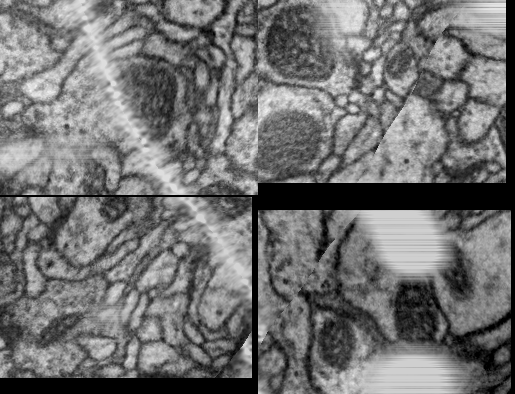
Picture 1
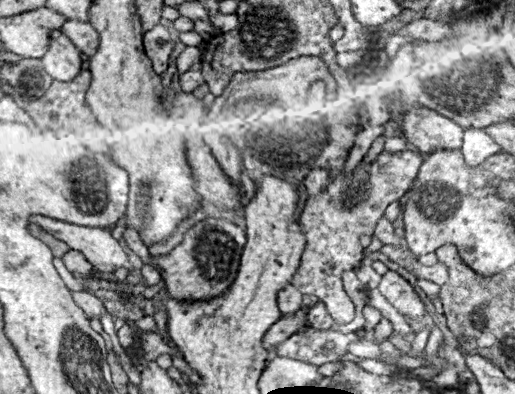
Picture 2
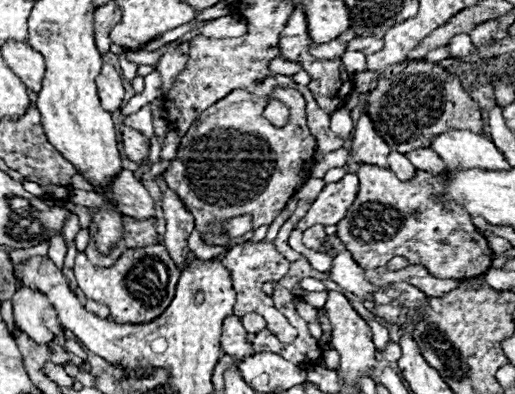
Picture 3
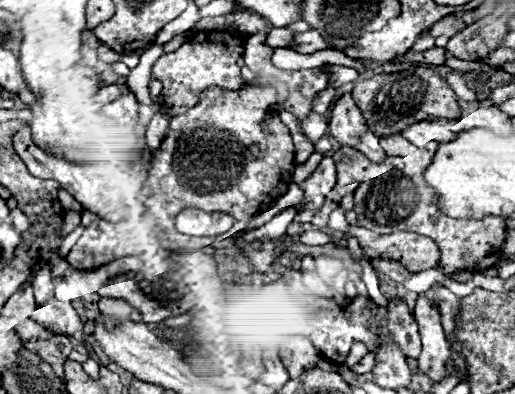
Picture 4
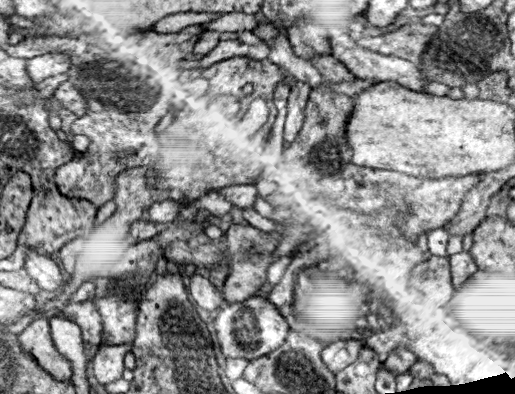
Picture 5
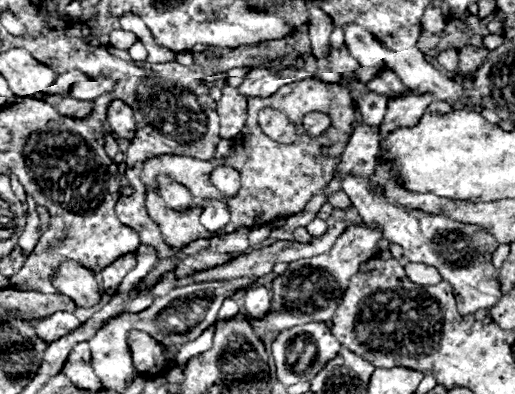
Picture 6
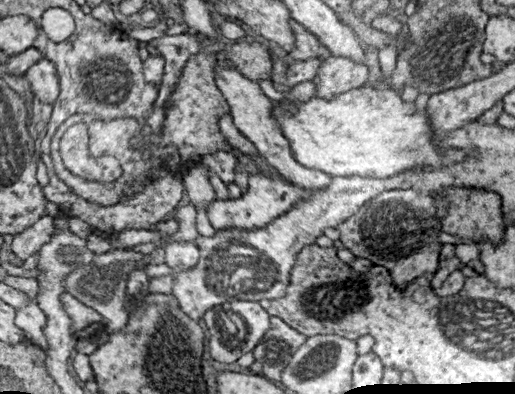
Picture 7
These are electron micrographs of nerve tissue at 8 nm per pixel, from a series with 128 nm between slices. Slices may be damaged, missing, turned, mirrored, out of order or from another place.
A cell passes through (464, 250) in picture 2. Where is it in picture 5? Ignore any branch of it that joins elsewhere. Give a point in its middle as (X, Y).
(319, 161)

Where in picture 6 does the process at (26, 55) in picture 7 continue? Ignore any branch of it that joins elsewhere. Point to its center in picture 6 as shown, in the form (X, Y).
(71, 108)

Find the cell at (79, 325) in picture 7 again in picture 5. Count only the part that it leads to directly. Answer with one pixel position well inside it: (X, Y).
(85, 315)

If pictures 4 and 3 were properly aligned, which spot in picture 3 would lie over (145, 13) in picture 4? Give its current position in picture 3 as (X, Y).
(157, 15)

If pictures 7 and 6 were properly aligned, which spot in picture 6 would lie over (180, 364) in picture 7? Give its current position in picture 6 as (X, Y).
(248, 390)

